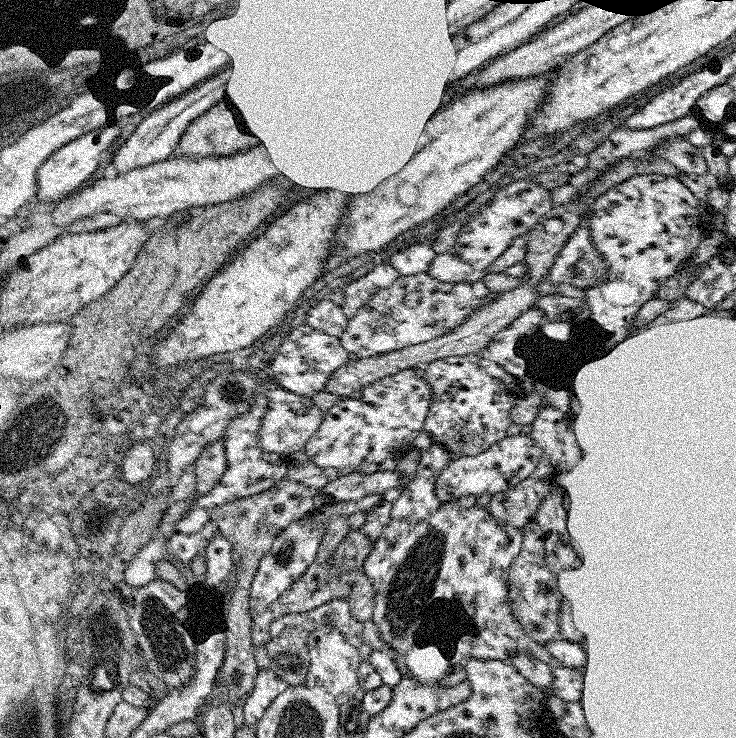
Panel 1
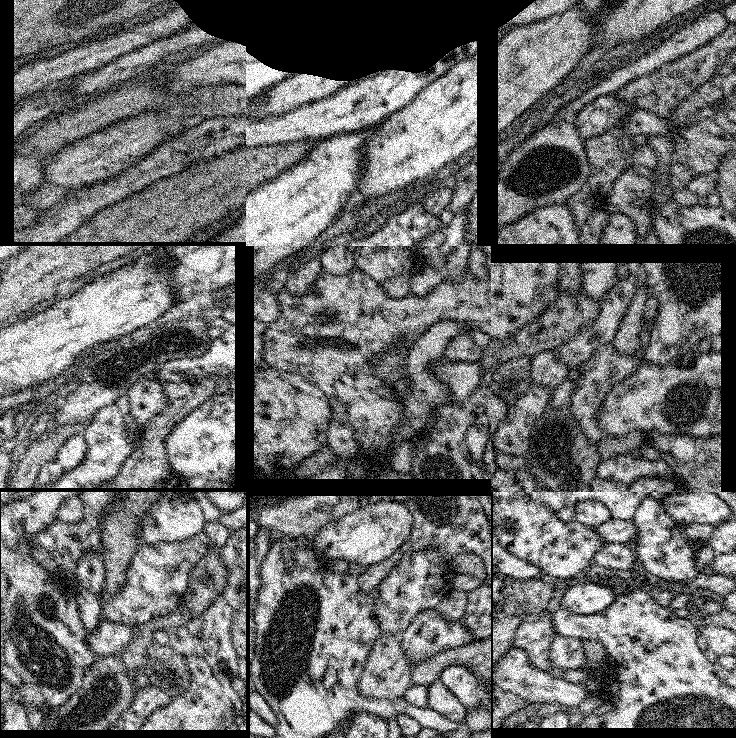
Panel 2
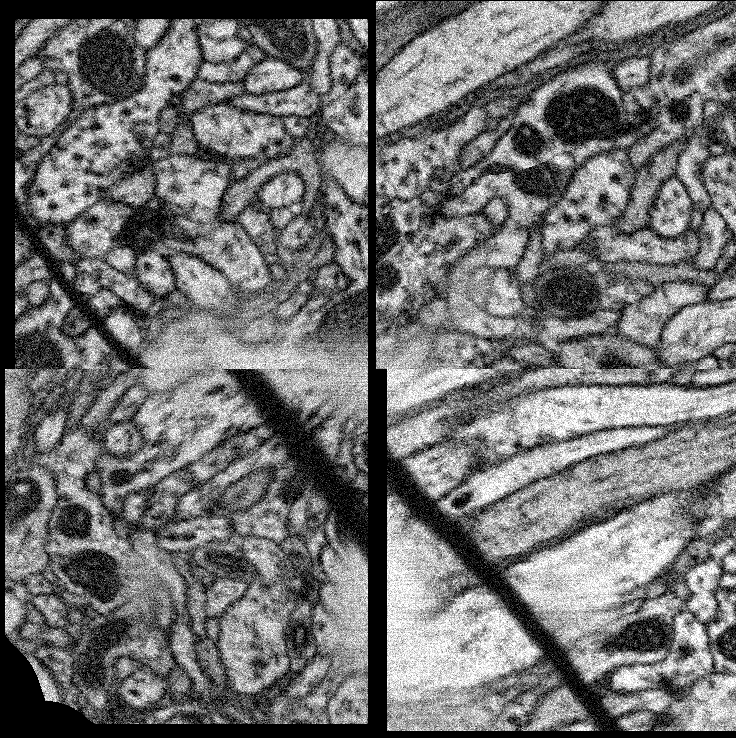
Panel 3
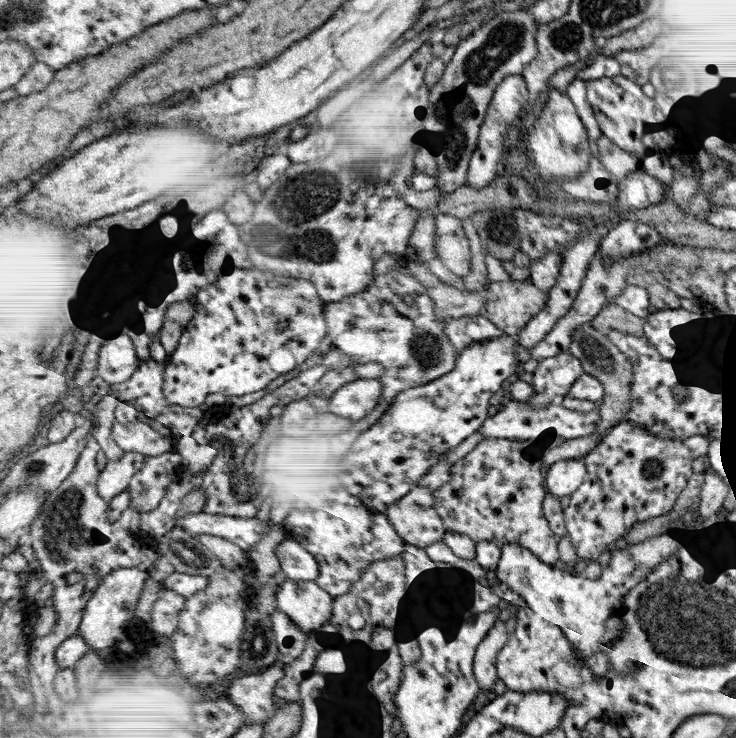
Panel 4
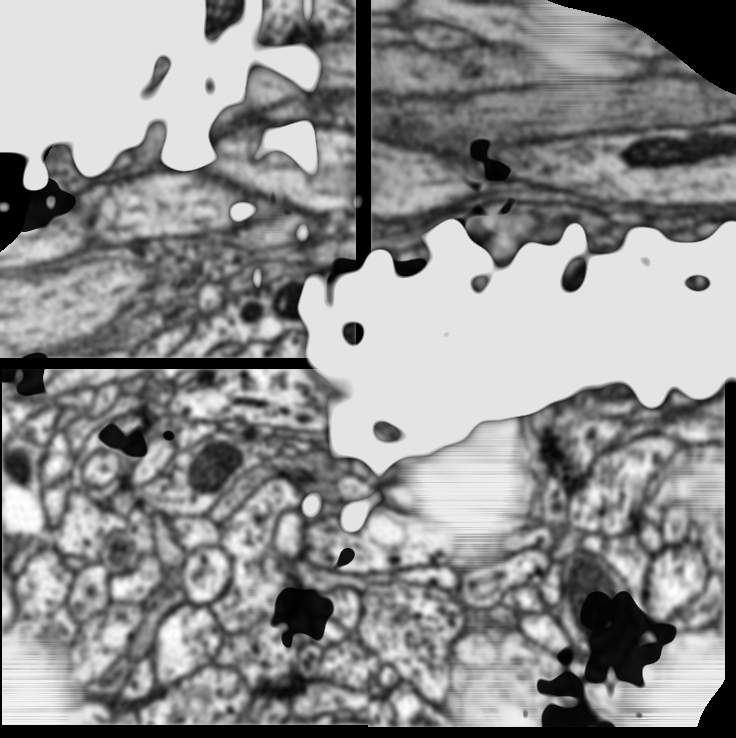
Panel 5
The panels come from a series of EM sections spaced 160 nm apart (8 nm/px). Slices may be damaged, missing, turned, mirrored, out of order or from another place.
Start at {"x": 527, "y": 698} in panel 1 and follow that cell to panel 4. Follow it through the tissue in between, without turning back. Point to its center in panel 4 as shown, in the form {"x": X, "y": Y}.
{"x": 430, "y": 705}

